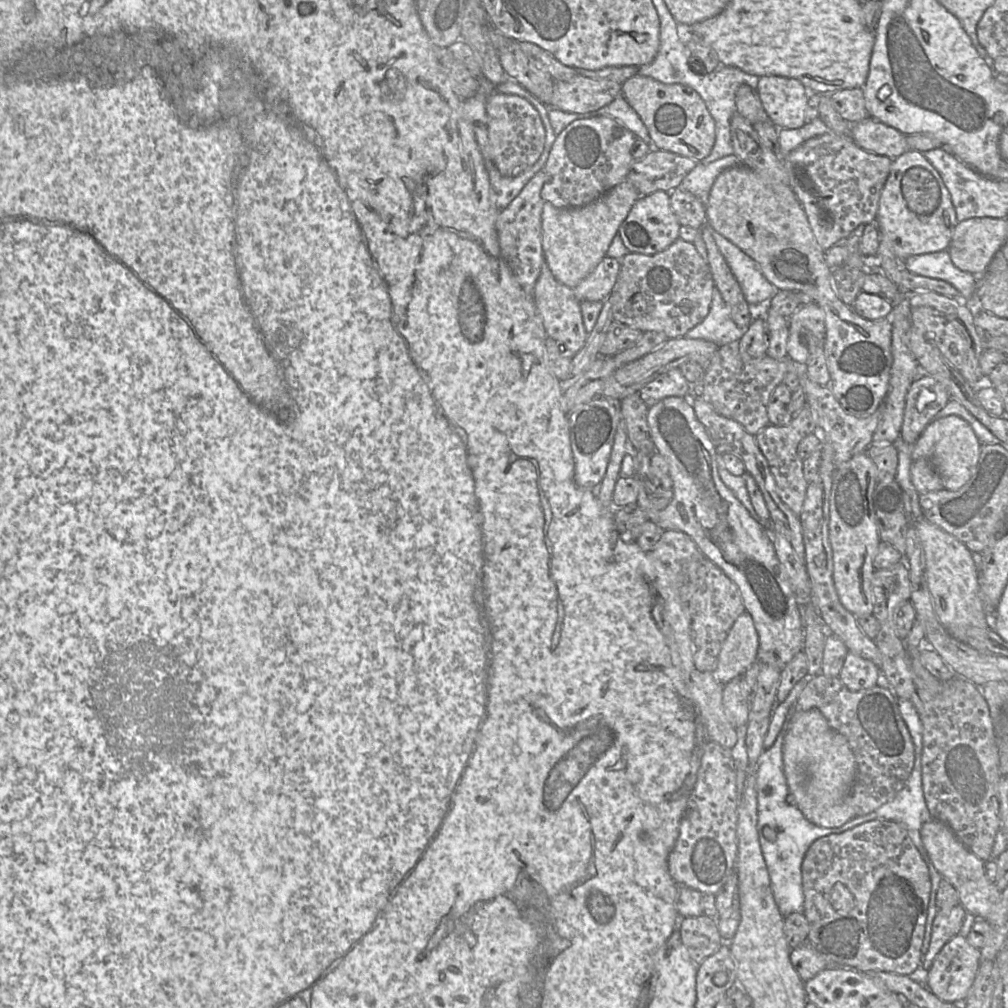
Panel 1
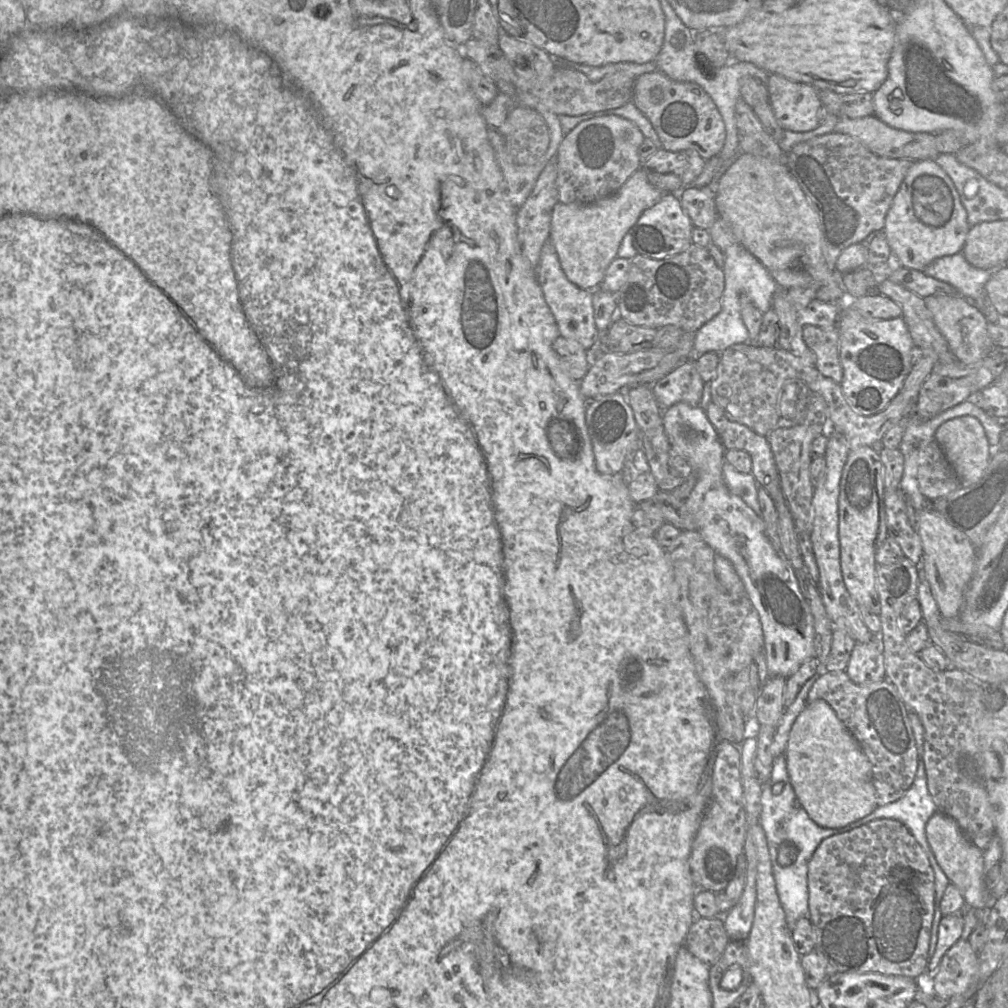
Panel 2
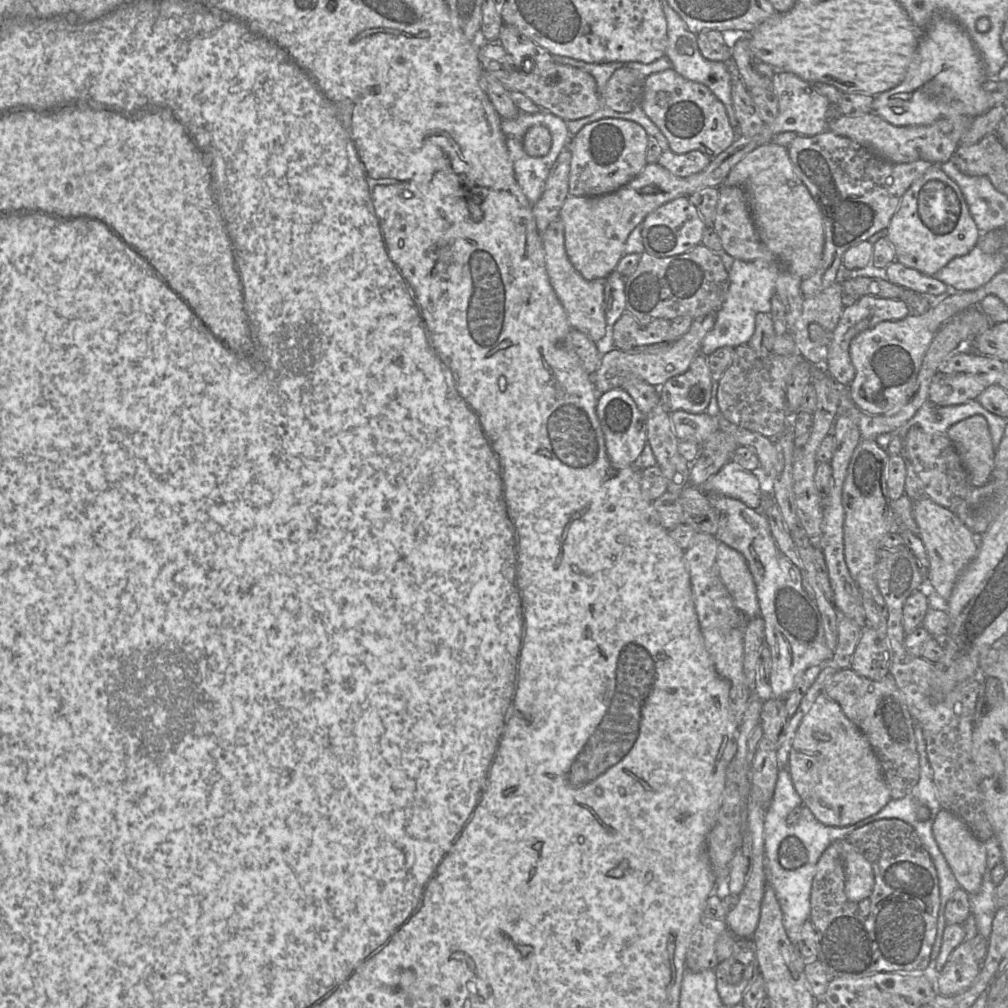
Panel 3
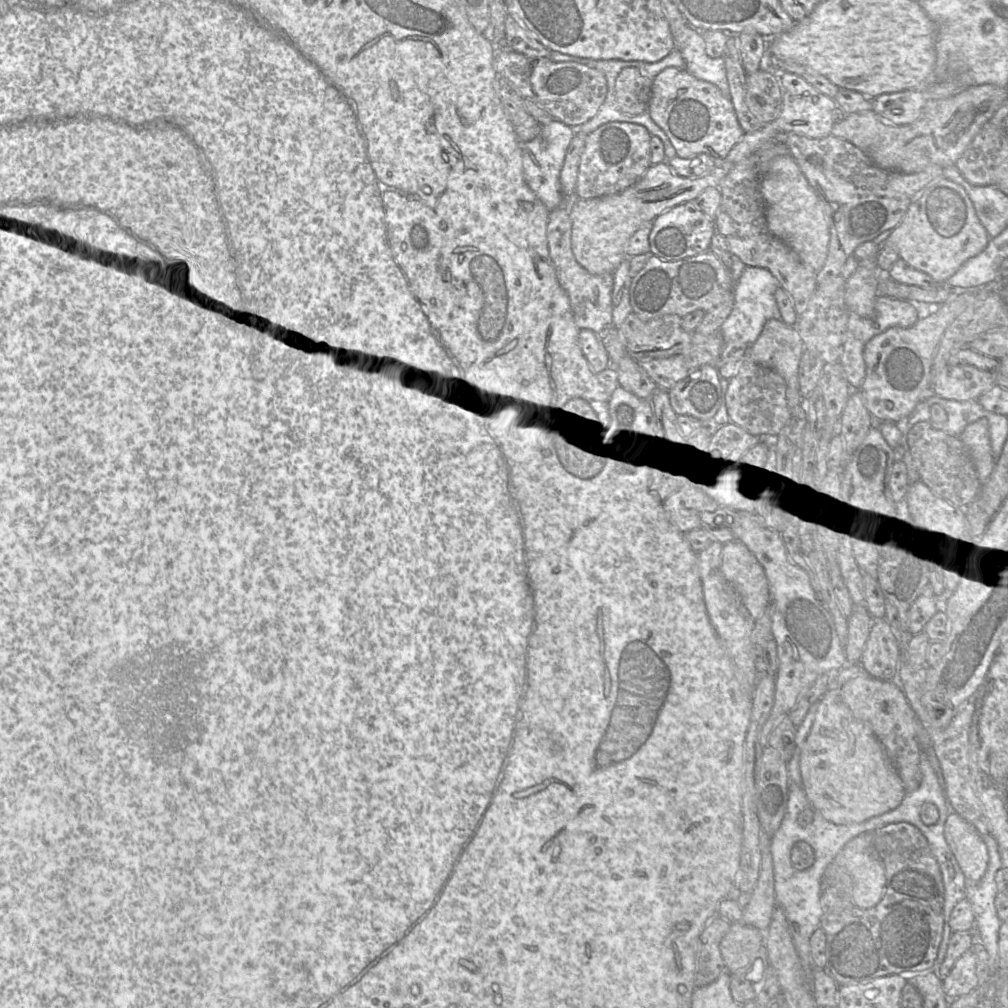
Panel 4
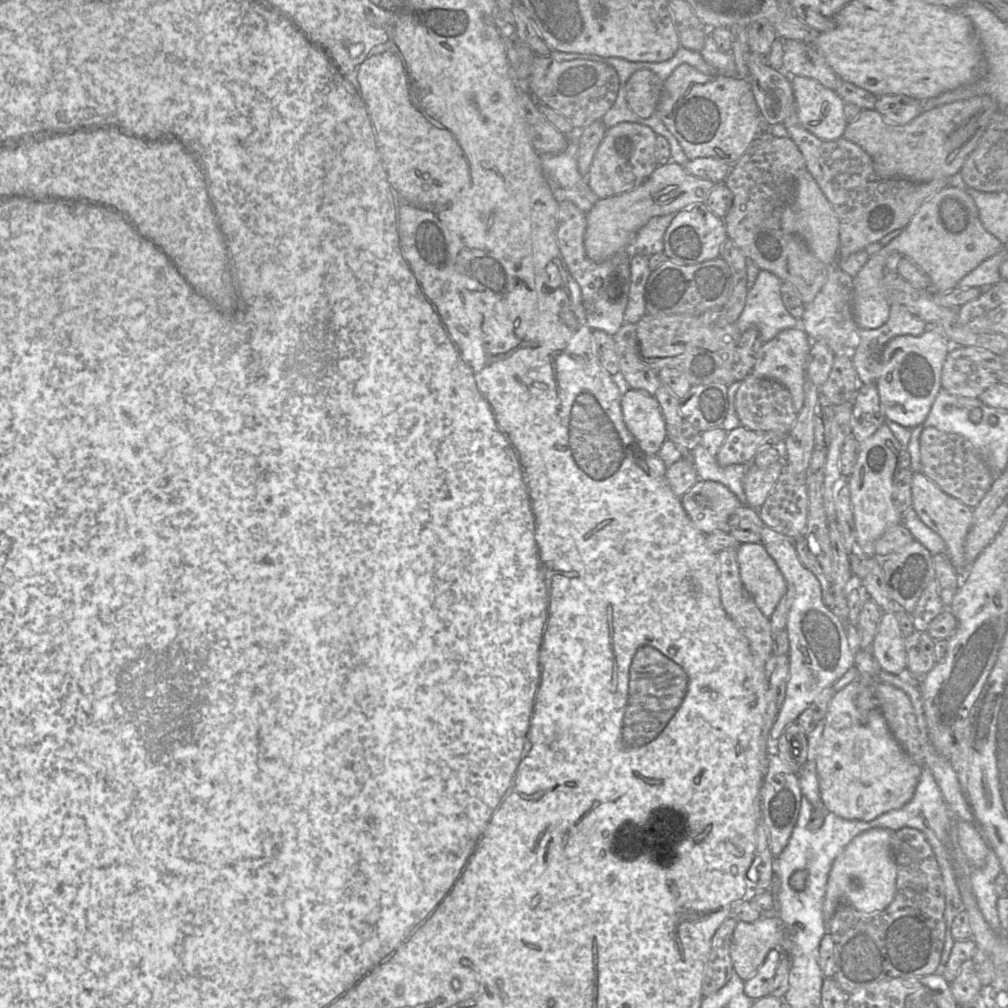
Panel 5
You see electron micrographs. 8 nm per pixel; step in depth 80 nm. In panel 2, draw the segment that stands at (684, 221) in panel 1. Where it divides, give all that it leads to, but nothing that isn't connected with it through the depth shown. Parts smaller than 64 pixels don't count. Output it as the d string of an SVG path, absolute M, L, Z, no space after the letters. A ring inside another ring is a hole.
M714 184L704 187L690 185L683 188L677 195L693 226L710 229L717 217Z

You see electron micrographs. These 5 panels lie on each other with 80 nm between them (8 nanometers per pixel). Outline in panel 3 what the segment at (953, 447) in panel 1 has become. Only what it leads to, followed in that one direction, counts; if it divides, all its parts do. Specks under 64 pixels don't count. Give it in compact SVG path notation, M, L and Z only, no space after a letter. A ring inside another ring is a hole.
M973 416L959 421L946 436L958 452L973 488L985 485L995 468L995 450L986 419Z

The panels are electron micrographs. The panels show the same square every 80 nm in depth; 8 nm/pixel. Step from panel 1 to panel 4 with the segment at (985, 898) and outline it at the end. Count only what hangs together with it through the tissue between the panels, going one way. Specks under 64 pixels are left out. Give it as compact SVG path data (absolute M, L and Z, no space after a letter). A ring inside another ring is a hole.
M950 811L944 836L964 876L966 885L977 884L988 865L988 850L982 836L963 817Z

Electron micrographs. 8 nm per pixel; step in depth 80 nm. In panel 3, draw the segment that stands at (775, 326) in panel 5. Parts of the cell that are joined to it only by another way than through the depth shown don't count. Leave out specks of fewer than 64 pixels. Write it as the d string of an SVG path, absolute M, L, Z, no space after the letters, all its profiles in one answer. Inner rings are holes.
M735 259L730 271L729 289L725 300L717 311L713 328L704 337L699 354L708 356L724 347L748 345L755 331L755 318L759 313L769 314L771 300L775 294L777 267L765 263L746 262Z

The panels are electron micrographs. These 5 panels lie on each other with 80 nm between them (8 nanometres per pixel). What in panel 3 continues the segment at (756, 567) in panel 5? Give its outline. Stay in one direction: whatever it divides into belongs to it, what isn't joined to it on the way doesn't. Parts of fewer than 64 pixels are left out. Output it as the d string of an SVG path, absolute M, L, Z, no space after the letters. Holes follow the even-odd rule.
M720 543L716 556L717 574L727 588L734 605L749 619L759 616L759 602L753 576L745 557L737 550Z

